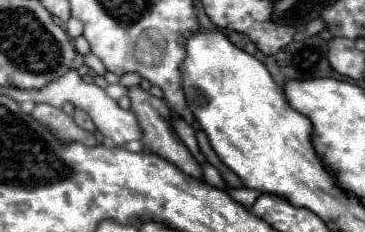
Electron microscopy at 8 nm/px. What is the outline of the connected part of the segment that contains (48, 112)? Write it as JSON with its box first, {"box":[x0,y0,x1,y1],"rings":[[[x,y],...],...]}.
{"box":[32,105,98,145],"rings":[[[36,105],[36,109],[32,111],[32,117],[36,121],[44,123],[44,127],[48,127],[56,135],[56,139],[60,139],[60,141],[80,141],[84,145],[96,145],[98,143],[94,133],[88,133],[82,127],[78,127],[74,123],[74,119],[58,107]]]}

